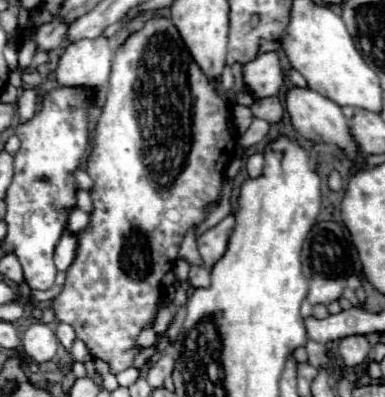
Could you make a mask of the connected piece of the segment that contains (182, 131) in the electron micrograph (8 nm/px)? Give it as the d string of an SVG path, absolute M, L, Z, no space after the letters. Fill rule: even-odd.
M169 18L147 22L143 30L115 50L105 104L87 162L87 172L95 182L91 192L95 210L91 224L77 234L77 258L67 270L63 292L53 300L57 320L71 324L77 338L87 344L95 358L107 362L113 374L133 366L141 350L135 340L155 320L157 302L163 296L163 288L159 286L161 278L173 270L185 232L207 218L209 202L219 200L223 170L233 150L235 130L231 124L231 106L193 62ZM135 86L143 86L143 92L135 92Z

